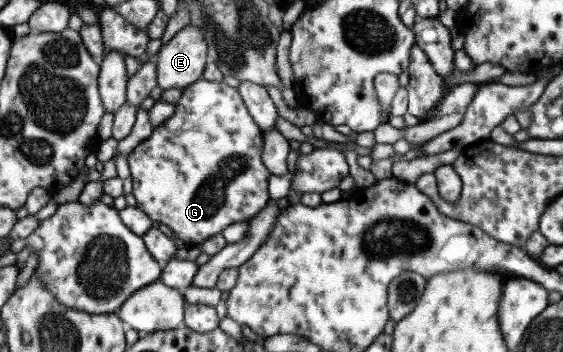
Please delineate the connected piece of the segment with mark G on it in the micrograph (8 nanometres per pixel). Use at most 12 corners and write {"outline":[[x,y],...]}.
{"outline":[[200,77],[128,155],[186,246],[269,203],[237,89]]}

